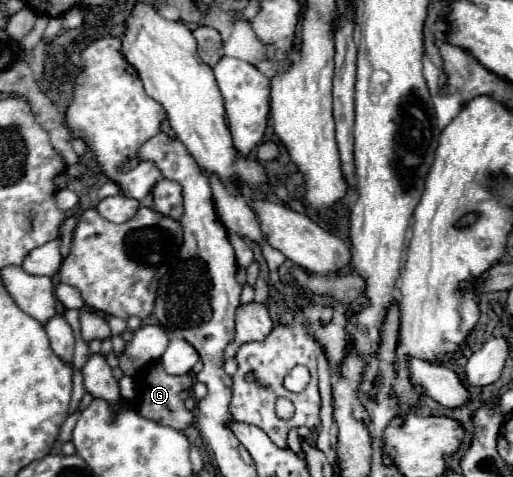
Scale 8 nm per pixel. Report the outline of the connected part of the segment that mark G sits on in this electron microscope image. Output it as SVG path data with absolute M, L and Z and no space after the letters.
M152 361L148 367L138 371L138 375L134 375L134 379L136 379L136 387L138 387L138 407L136 407L138 415L142 415L150 421L156 421L156 423L166 423L168 427L174 427L178 431L184 431L186 427L192 425L194 415L192 415L192 411L188 411L184 407L184 399L180 397L180 393L190 389L194 383L190 375L180 375L180 377L170 375L164 371L160 361Z

